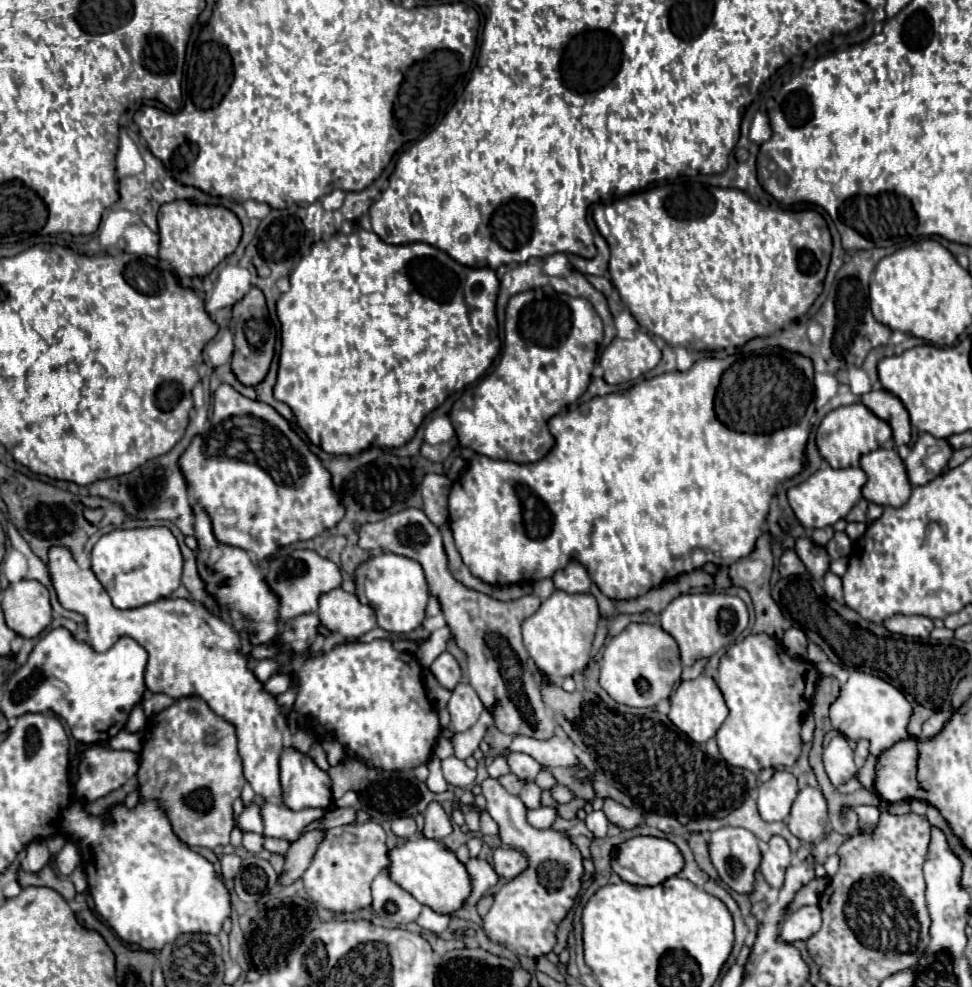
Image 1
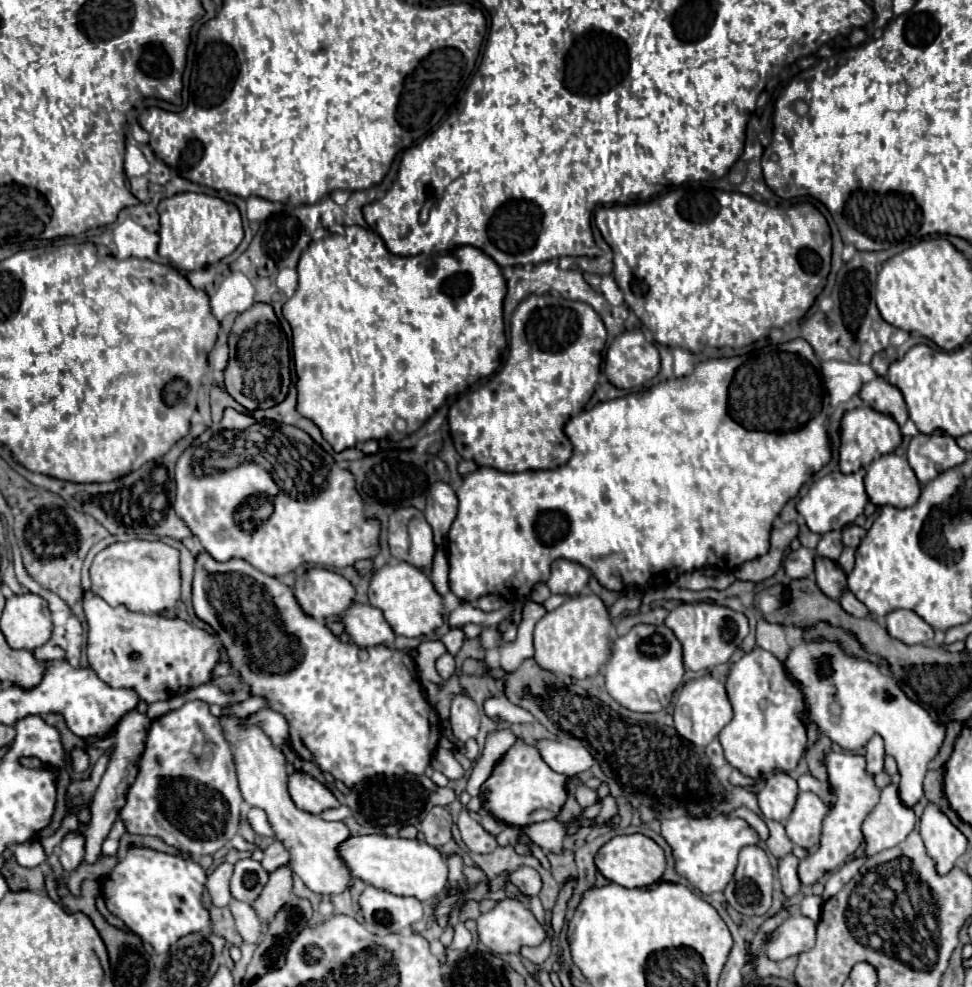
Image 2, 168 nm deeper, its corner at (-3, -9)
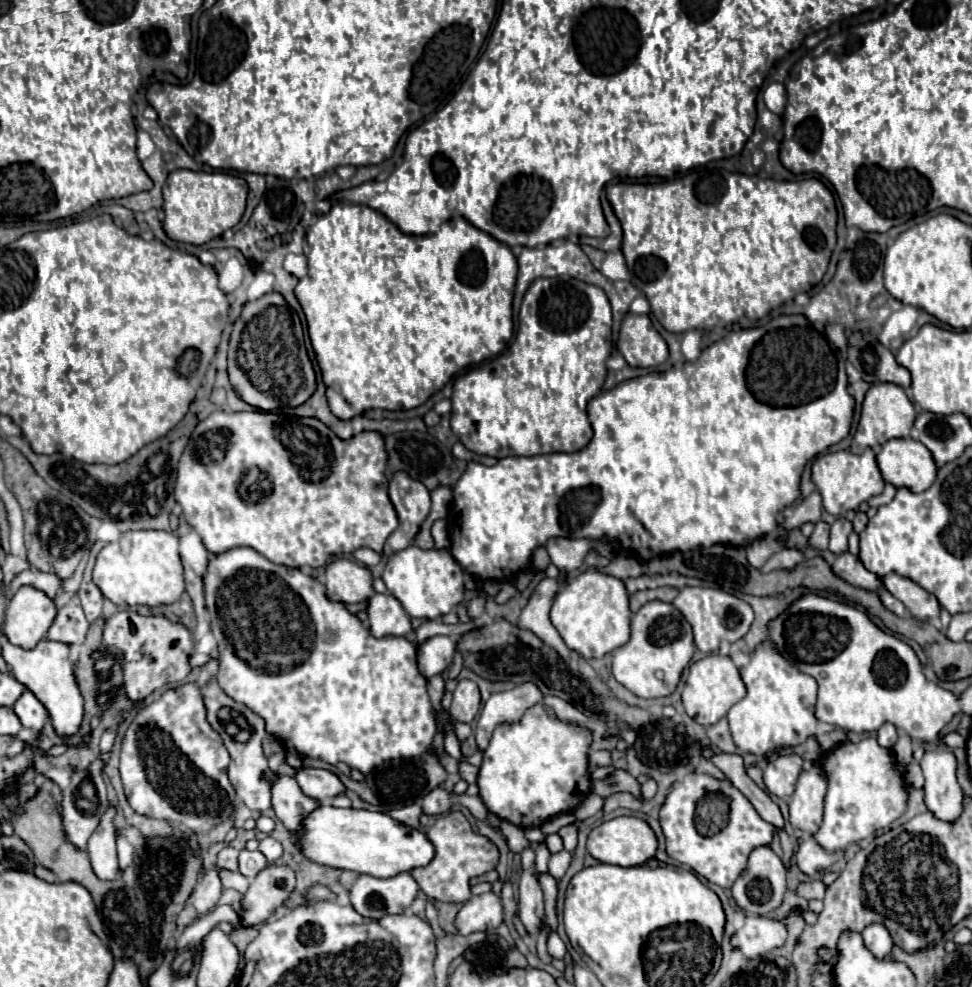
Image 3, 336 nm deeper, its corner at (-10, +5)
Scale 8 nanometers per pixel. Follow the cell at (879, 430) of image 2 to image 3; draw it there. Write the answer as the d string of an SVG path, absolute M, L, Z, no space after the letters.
M874 384L864 398L862 404L862 414L860 414L860 422L852 440L850 450L854 454L862 454L866 448L878 450L886 440L892 438L908 438L910 436L910 428L914 424L916 418L916 408L914 404L908 400L904 388L896 386L896 384Z

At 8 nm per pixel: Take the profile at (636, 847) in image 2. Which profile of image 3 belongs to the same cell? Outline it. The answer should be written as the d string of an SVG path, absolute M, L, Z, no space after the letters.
M620 816L620 818L608 820L608 822L596 826L590 832L586 846L588 846L588 852L604 864L618 864L618 866L632 868L632 866L642 866L644 862L648 862L656 856L658 838L644 820L634 818L634 816Z

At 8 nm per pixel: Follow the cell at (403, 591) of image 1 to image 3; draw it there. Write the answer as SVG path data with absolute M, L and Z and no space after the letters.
M420 546L400 550L388 558L382 580L388 592L400 600L412 618L436 620L448 614L464 598L464 572L448 550L422 550Z

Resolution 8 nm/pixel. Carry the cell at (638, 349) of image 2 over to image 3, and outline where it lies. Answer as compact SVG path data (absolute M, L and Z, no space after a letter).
M626 314L616 346L632 368L658 366L668 358L668 346L646 314Z

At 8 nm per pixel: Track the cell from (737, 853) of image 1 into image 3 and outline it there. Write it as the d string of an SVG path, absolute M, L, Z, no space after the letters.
M758 846L758 848L754 848L754 852L750 852L746 870L734 882L732 896L742 910L762 916L780 906L784 890L786 890L786 868L784 868L782 860L774 854L774 850L770 846Z

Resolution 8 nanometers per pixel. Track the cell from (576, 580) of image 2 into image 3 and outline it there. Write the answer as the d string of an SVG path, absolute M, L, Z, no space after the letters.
M552 538L546 544L548 556L552 564L562 572L570 574L578 570L586 558L586 554L592 548L592 540L580 538L580 540L570 540L570 538Z

